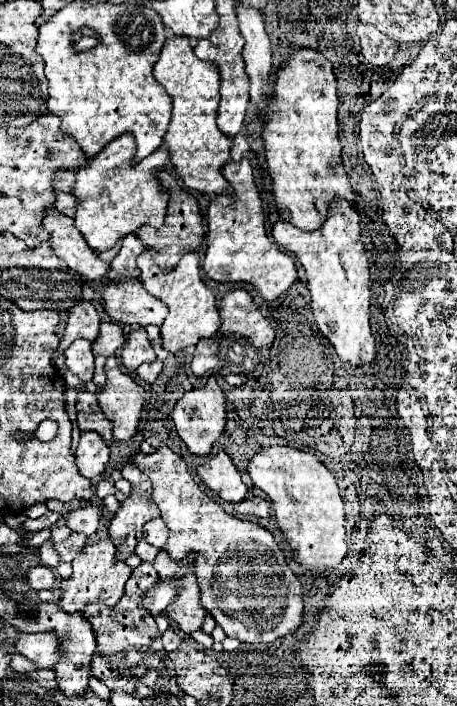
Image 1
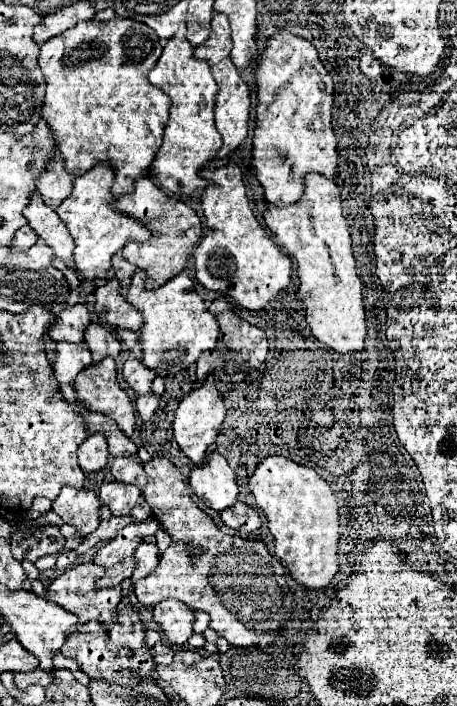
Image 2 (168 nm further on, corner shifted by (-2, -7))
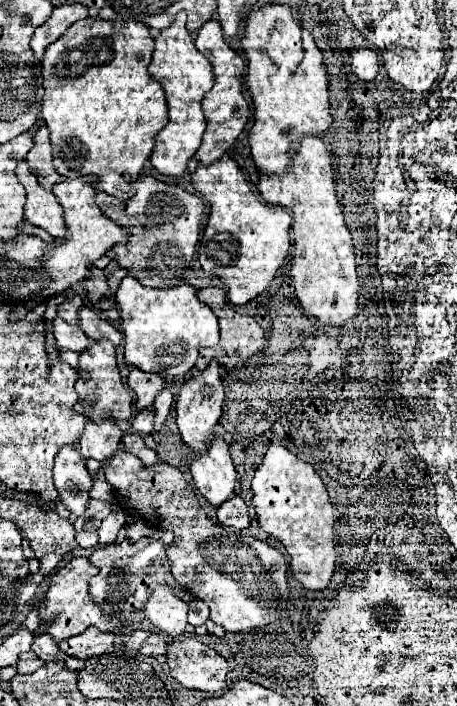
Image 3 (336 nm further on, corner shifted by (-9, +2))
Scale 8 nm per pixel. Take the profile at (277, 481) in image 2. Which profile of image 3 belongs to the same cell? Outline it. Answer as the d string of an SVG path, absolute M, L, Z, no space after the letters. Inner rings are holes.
M271 446L251 480L251 490L259 524L285 546L295 578L305 588L327 588L337 560L335 508L317 470L293 452L287 452L287 448Z

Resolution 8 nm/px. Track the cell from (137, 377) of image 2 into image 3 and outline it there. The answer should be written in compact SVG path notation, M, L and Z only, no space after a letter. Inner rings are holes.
M133 368L127 376L127 384L133 388L137 396L137 408L143 410L143 408L153 408L153 400L165 386L165 380L153 372L143 372L139 368Z

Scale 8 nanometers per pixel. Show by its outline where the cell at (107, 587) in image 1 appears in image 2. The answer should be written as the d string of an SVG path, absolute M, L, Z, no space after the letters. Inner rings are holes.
M82 563L82 565L76 565L64 573L60 573L48 587L48 593L46 593L46 599L50 599L52 603L58 603L60 607L64 607L66 611L74 613L80 623L88 623L88 621L98 621L98 623L104 623L104 625L110 625L116 621L116 615L118 615L118 603L122 601L122 589L120 585L118 587L112 587L112 589L94 589L94 581L98 577L102 577L104 569L94 565L94 563Z

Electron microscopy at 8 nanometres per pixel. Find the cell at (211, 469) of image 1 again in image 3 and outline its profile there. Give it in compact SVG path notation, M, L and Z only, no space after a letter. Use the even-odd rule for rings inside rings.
M213 438L211 448L205 456L193 460L191 476L195 488L209 500L209 504L219 506L233 496L237 470L231 460L225 440Z

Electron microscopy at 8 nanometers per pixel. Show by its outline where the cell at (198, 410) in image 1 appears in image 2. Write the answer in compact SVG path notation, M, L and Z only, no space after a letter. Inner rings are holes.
M212 375L207 377L200 389L194 389L182 397L175 412L172 431L178 447L186 453L186 457L192 463L200 465L204 461L204 455L206 455L208 447L214 443L224 417L226 417L226 407L222 403L222 397L216 389L215 379Z

